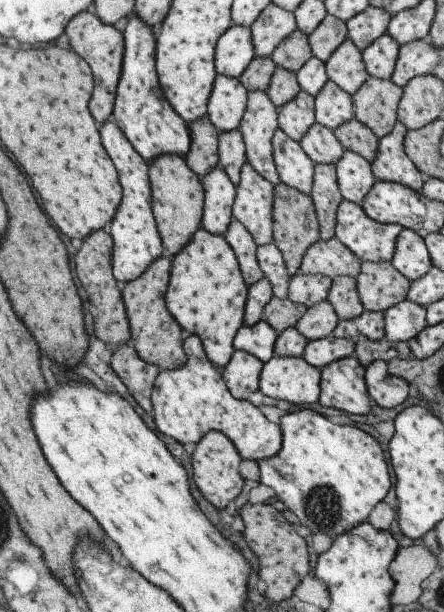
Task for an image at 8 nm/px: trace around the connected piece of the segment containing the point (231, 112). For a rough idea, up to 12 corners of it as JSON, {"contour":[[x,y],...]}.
{"contour":[[216,75],[207,115],[220,133],[239,128],[248,93]]}

